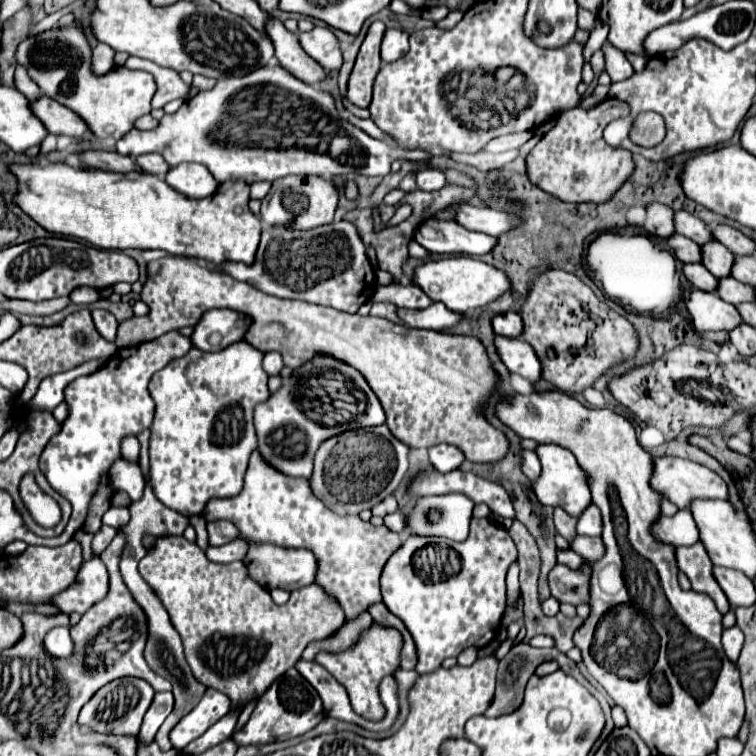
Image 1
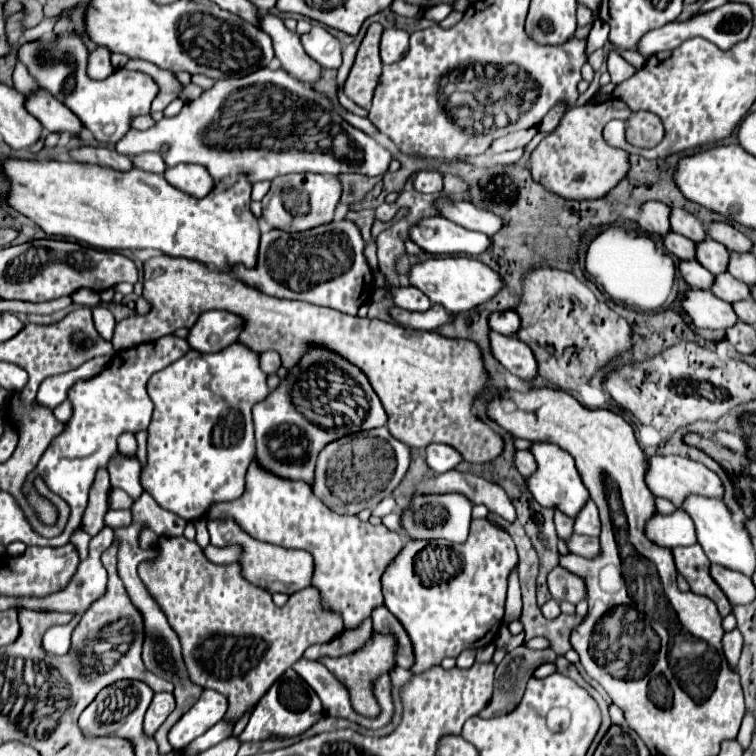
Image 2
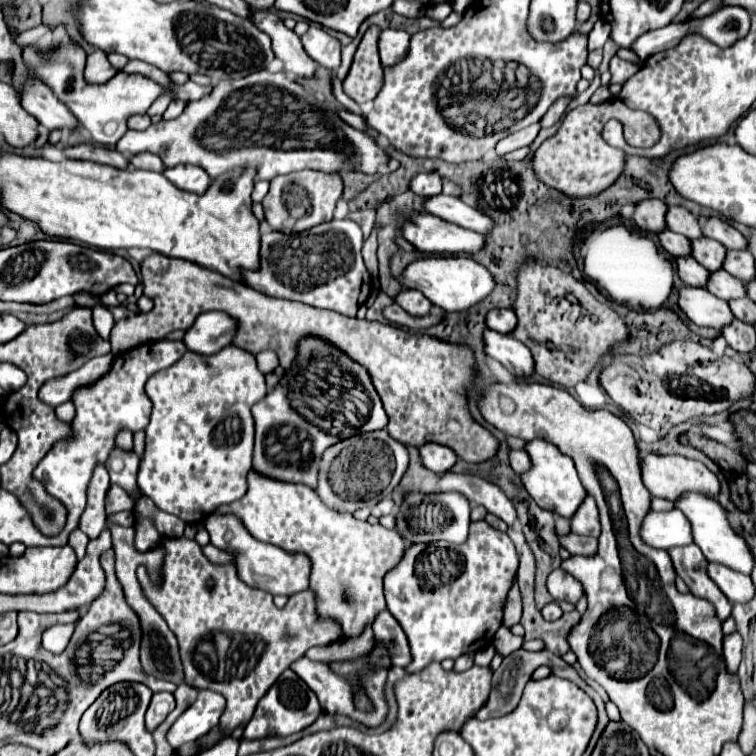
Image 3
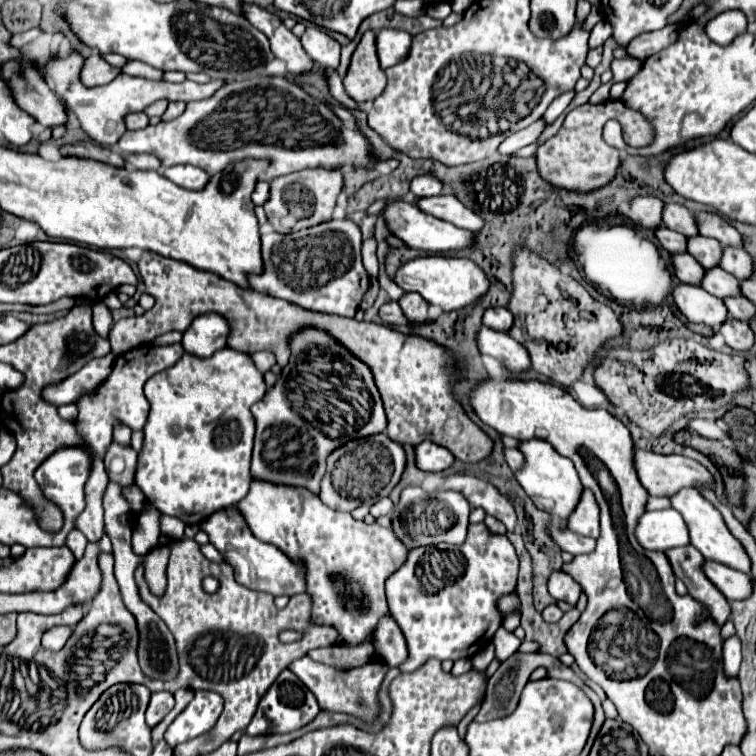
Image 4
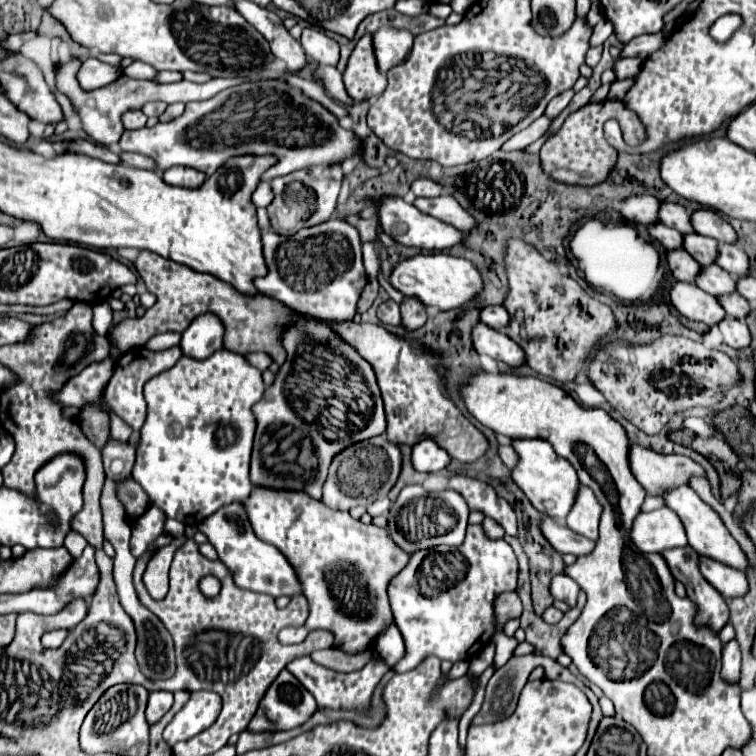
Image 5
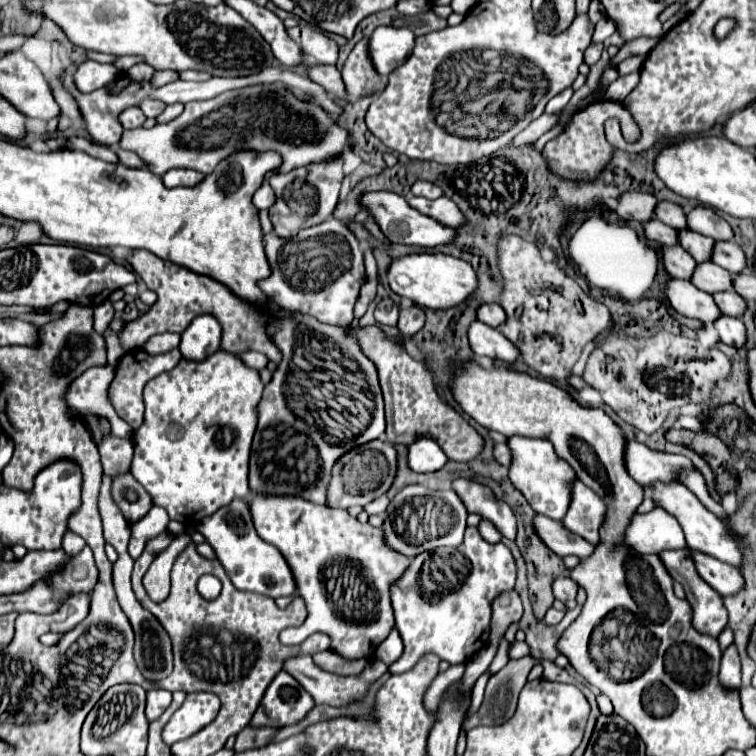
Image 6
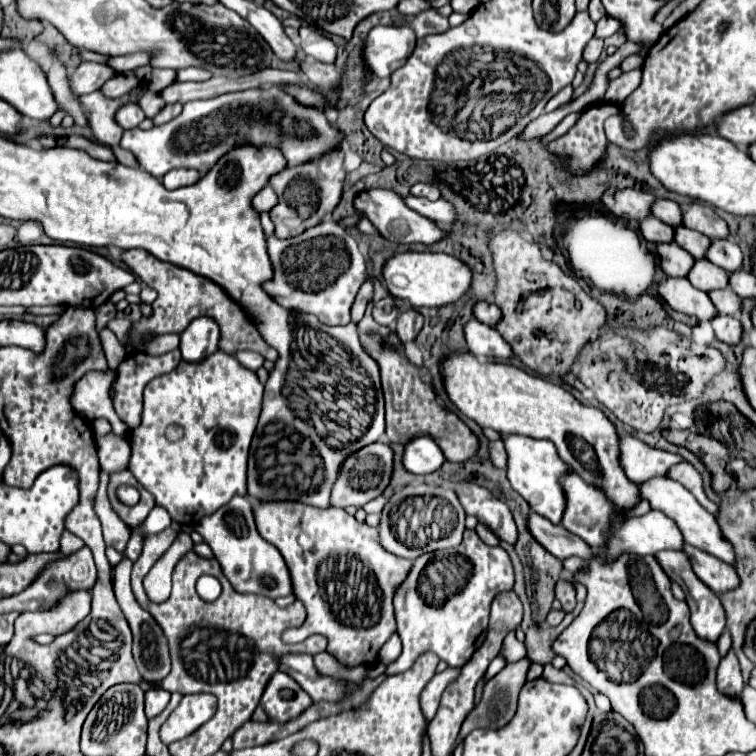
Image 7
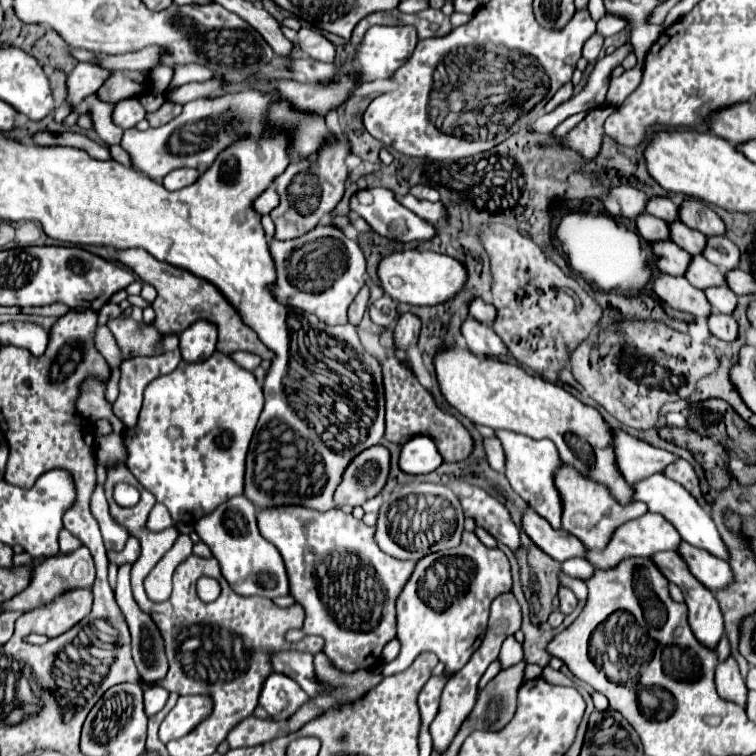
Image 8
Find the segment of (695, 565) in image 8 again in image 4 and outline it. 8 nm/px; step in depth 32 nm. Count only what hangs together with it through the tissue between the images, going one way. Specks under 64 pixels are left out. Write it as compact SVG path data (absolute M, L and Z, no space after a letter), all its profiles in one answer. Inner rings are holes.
M706 560L704 564L704 572L710 578L710 582L728 598L728 602L746 600L746 596L750 596L752 592L752 580L744 572L732 570L724 564L710 562L710 560Z

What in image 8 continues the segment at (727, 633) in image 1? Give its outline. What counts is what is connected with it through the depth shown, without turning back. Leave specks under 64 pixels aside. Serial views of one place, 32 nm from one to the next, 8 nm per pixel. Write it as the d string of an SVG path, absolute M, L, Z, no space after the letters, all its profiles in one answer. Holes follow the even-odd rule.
M732 654L726 658L726 662L720 662L716 668L716 688L722 698L744 706L746 684L744 684L744 678L740 676L738 662L734 660Z

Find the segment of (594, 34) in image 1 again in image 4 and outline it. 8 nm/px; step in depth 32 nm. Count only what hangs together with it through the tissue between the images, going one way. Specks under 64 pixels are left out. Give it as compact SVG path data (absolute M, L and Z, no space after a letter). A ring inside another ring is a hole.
M600 20L594 28L592 28L592 32L590 32L590 48L598 48L598 46L602 46L608 38L612 36L612 26L610 26L610 22L606 22L606 20Z

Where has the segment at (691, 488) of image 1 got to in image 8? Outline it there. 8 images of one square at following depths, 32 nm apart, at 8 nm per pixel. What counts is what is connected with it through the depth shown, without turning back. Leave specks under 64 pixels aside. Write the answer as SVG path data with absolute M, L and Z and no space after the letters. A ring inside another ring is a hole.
M614 430L614 440L616 440L616 464L628 484L644 480L654 472L664 472L668 464L678 460L676 454L654 448L622 430Z

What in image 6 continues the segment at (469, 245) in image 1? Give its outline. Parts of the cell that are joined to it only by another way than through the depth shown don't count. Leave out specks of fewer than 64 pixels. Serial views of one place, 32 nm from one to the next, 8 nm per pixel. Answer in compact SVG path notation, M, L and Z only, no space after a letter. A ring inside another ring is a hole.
M370 192L366 196L362 196L362 206L368 206L368 210L372 212L376 224L380 226L380 230L394 242L394 244L414 244L414 246L422 246L422 248L436 248L436 246L444 246L444 244L452 244L456 230L448 228L444 224L440 224L438 220L432 220L430 216L420 214L418 210L410 208L410 204L392 192Z

